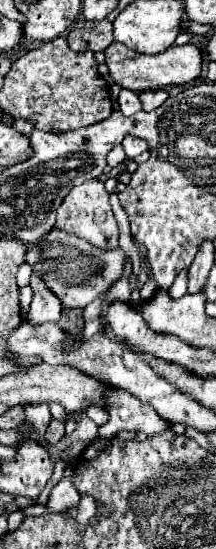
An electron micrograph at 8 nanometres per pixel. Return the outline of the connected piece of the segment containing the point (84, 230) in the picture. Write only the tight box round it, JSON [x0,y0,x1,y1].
[56,179,118,249]

